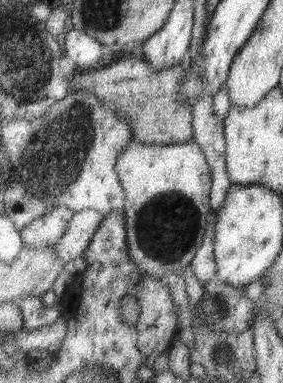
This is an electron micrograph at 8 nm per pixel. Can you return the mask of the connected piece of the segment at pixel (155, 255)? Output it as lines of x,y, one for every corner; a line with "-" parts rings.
191,140
180,144
132,141
116,165
126,191
124,213
128,252
140,273
161,279
190,267
202,246
211,211
214,172
202,147

